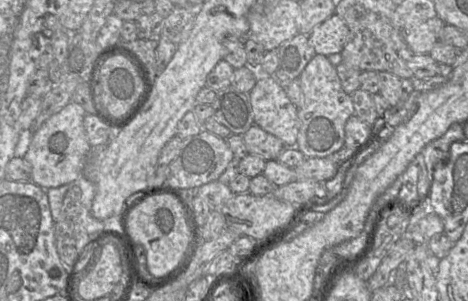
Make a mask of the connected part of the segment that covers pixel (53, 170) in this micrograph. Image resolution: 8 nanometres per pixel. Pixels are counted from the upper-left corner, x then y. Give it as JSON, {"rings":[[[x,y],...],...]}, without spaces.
{"rings":[[[70,102],[32,134],[29,149],[23,158],[31,166],[33,183],[43,189],[56,188],[83,176],[83,168],[92,150],[83,124],[86,114],[81,105]]]}

